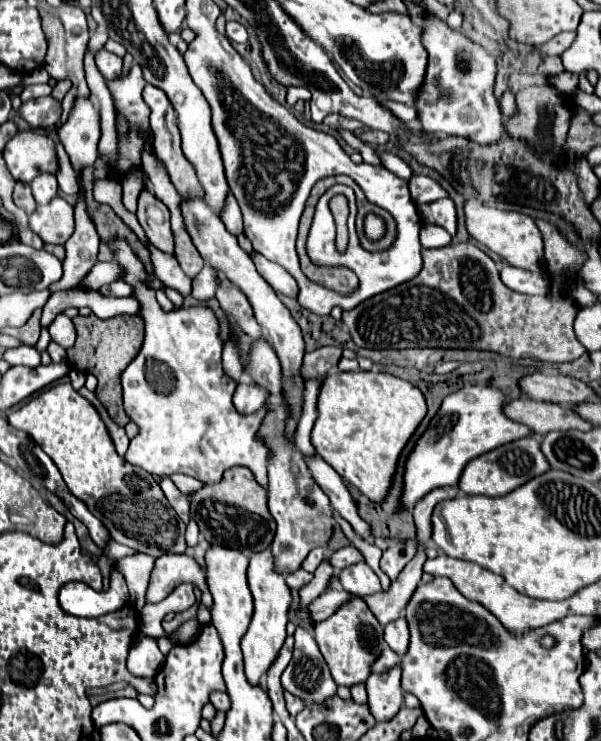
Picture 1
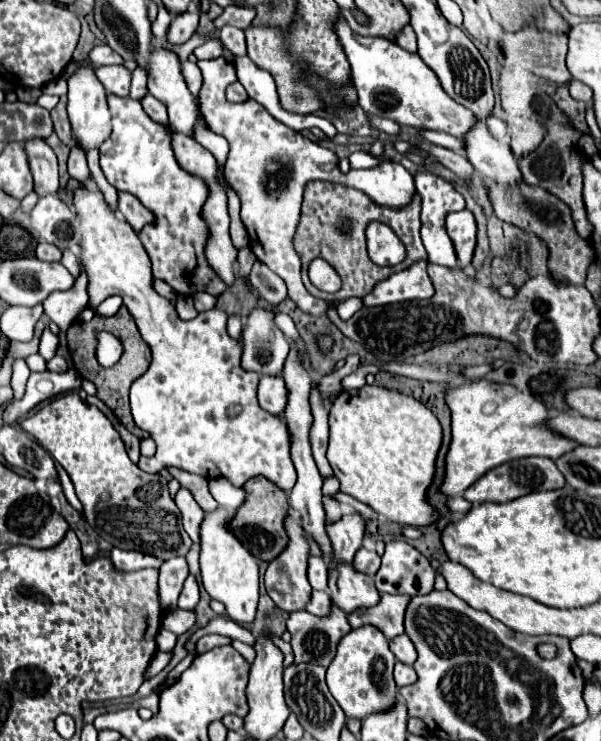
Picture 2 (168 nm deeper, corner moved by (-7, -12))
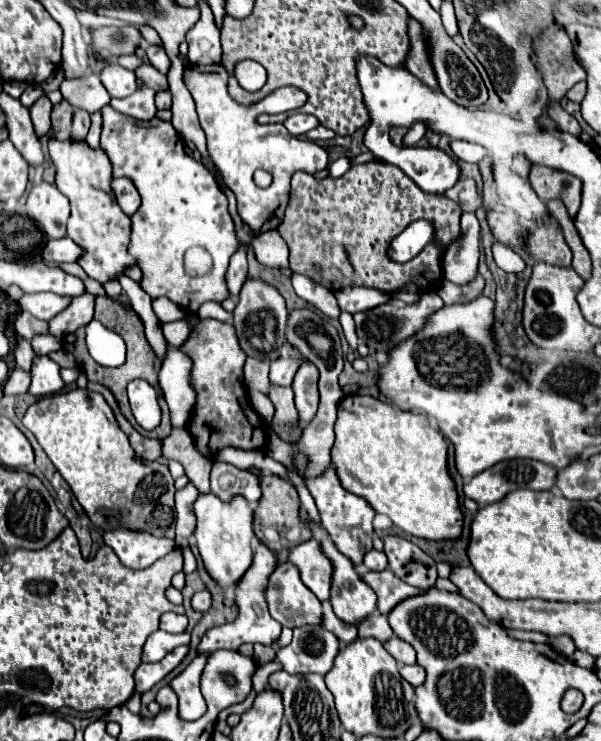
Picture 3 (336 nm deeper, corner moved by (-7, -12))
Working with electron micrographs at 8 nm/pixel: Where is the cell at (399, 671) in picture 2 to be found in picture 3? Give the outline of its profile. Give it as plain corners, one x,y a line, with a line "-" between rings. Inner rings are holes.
419,664
399,666
399,672
401,672
401,676
403,676
411,686
419,686
419,684
423,684
423,680
425,680
425,672
423,672
423,668
421,668

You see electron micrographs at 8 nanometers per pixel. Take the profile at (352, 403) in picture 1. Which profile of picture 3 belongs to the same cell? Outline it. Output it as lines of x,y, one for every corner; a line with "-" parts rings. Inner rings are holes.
349,394
337,408
331,460
341,486
355,496
363,496
375,512
389,516
391,522
403,532
427,540
447,540
461,534
463,514
457,502
455,484
447,472
447,442
427,416
401,410
399,406
373,396

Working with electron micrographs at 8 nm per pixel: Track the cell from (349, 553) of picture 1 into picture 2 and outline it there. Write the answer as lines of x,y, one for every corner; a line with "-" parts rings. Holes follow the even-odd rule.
361,548
361,550
355,554
353,566
355,566
359,572
367,572
369,576
375,576
375,572
381,568
381,558
379,558
379,554
377,554
375,550

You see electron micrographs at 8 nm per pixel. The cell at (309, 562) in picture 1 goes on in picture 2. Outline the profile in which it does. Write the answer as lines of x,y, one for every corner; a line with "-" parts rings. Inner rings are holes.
321,556
309,558
307,578
309,578
309,584
313,586
313,590
327,590
327,566

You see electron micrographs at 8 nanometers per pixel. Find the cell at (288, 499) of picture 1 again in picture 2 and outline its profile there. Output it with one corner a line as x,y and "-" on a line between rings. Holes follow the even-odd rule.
289,514
285,518
285,528
289,534
289,546
275,560
269,562
269,568
265,572
265,588
267,588
267,594
271,596
271,600
275,602
275,606
285,610
287,614
291,614
291,612
305,608
307,600
311,600
313,588
309,586
309,580
305,576
307,574
307,558
309,558
307,534
303,532
299,520
293,514

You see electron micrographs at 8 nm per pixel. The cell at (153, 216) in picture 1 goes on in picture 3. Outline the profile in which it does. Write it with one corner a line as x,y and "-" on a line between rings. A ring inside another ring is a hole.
115,178
111,182
111,188
113,188
113,194
117,198
117,204
121,206
121,210
127,214
127,216
133,216
141,204
141,196
137,192
137,188
131,184
131,180
127,178

